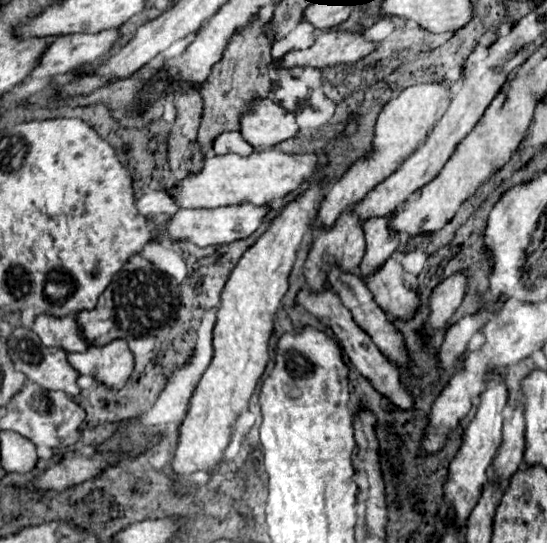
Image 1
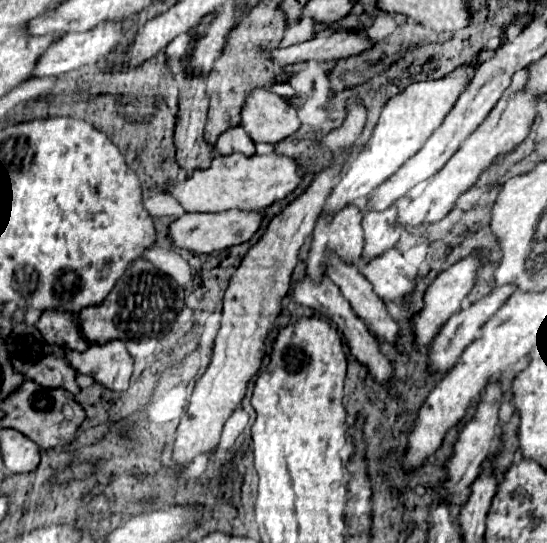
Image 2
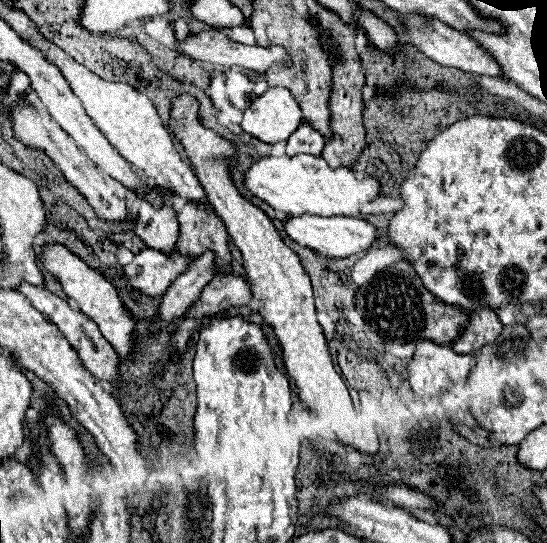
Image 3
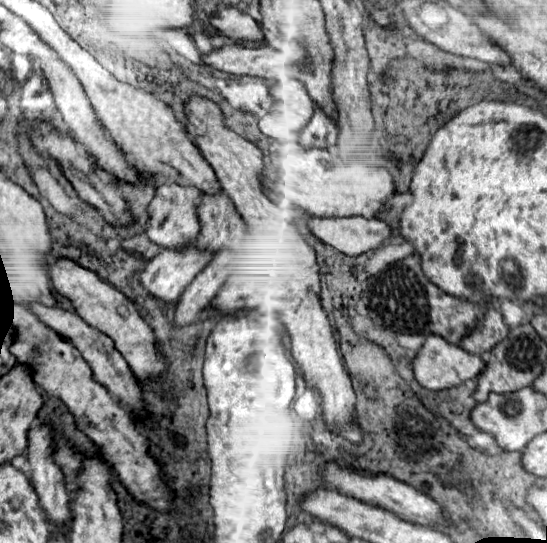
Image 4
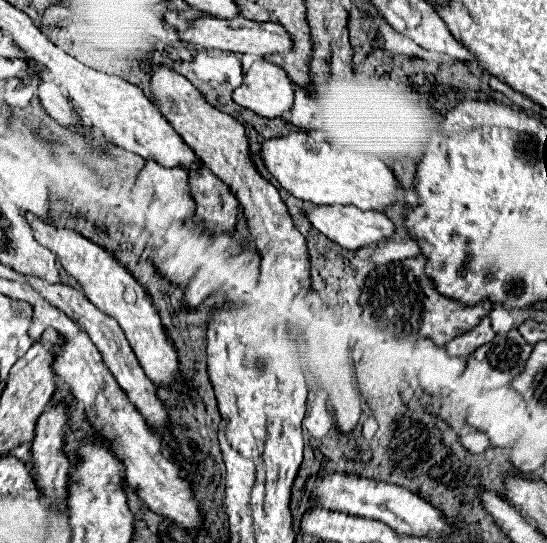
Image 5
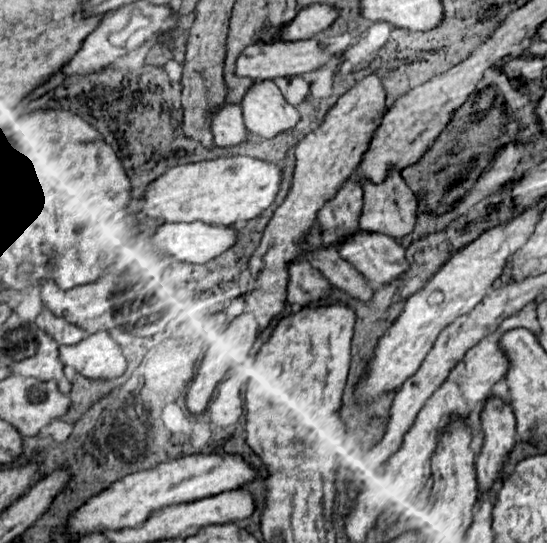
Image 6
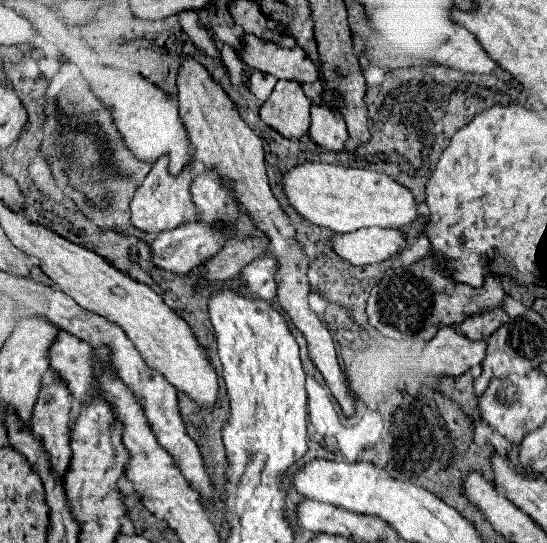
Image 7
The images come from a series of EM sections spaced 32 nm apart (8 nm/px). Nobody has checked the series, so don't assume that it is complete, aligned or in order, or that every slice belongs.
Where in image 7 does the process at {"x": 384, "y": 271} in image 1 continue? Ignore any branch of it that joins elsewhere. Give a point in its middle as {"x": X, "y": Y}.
{"x": 177, "y": 251}

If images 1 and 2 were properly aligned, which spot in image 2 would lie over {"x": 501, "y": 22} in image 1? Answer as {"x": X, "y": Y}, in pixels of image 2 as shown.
{"x": 508, "y": 26}

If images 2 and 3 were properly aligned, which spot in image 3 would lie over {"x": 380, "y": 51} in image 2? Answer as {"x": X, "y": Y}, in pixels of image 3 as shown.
{"x": 159, "y": 53}

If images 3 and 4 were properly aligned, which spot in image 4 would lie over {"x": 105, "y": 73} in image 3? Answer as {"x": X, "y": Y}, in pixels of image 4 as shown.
{"x": 122, "y": 78}

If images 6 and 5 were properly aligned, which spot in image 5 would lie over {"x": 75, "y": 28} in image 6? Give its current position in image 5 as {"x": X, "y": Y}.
{"x": 450, "y": 11}

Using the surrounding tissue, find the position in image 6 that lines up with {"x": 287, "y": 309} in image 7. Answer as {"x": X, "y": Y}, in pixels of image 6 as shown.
{"x": 271, "y": 311}

